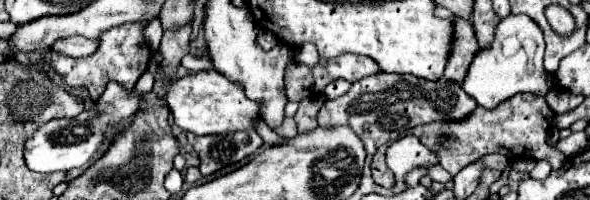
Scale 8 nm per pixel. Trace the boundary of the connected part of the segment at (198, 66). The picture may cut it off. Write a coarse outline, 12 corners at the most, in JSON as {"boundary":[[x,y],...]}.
{"boundary":[[191,54],[183,57],[181,65],[197,72],[212,68],[209,55],[196,57]]}

